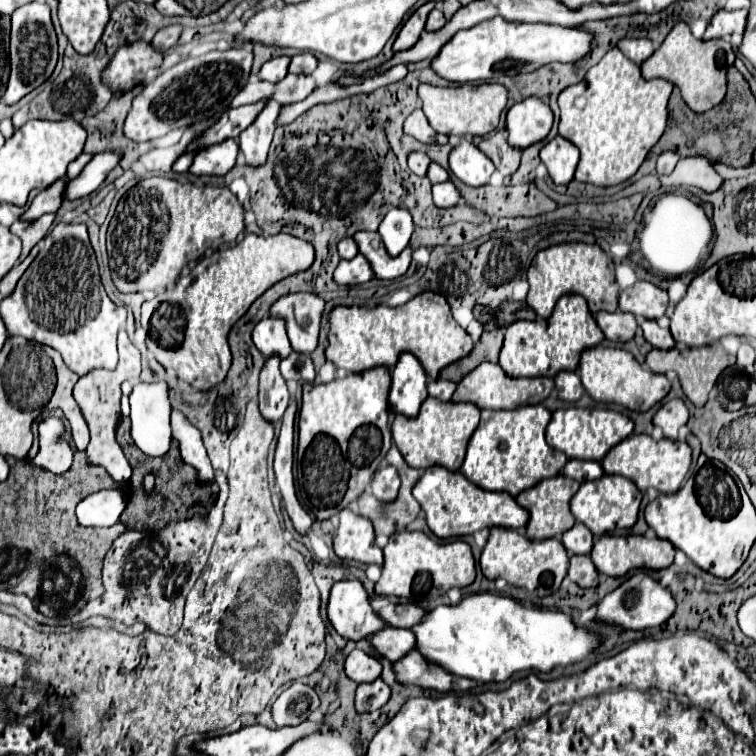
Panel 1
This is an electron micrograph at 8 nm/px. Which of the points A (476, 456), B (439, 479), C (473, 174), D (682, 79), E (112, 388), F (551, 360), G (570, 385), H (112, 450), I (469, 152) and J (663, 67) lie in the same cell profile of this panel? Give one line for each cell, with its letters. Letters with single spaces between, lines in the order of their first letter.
A
B
C I
D J
E H
F
G

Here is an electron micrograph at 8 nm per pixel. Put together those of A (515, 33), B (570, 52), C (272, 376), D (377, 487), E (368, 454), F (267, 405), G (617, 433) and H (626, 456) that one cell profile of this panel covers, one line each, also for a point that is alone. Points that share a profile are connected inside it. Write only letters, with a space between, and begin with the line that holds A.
A B
C F
D
E
G
H

